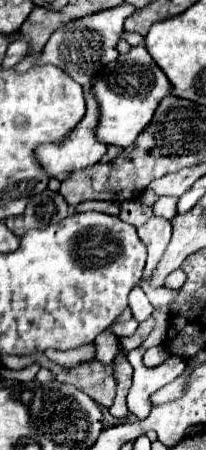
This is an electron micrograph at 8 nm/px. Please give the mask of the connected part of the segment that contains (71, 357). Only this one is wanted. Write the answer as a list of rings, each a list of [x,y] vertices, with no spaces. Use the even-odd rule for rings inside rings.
[[[84,345],[78,349],[68,349],[68,351],[56,351],[56,349],[46,349],[46,357],[62,367],[74,367],[78,363],[84,363],[88,359],[93,359],[96,355],[94,345]]]

